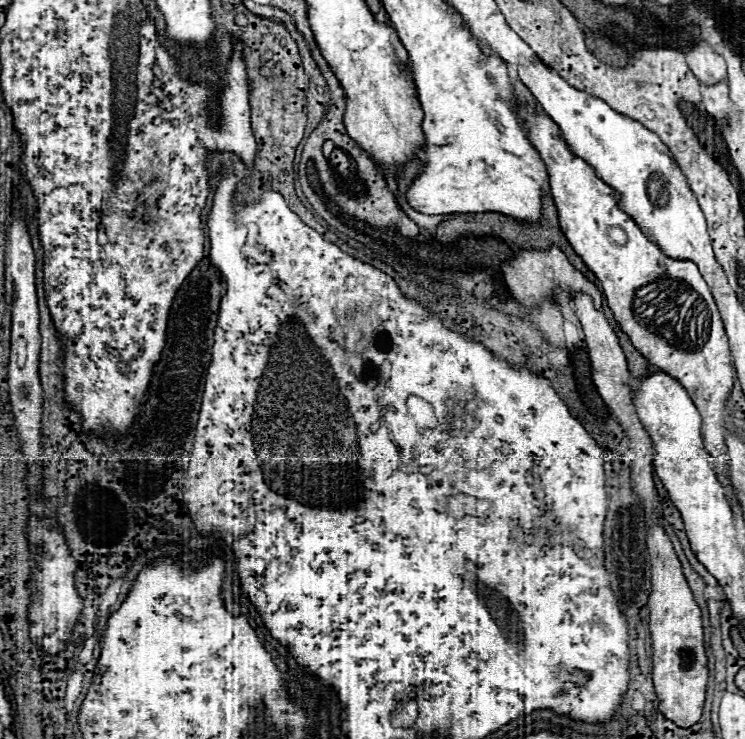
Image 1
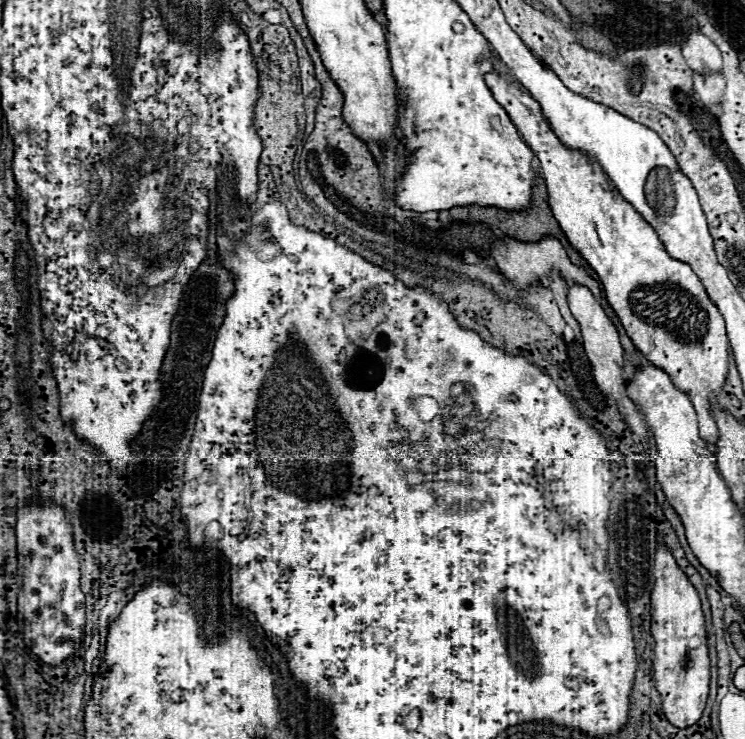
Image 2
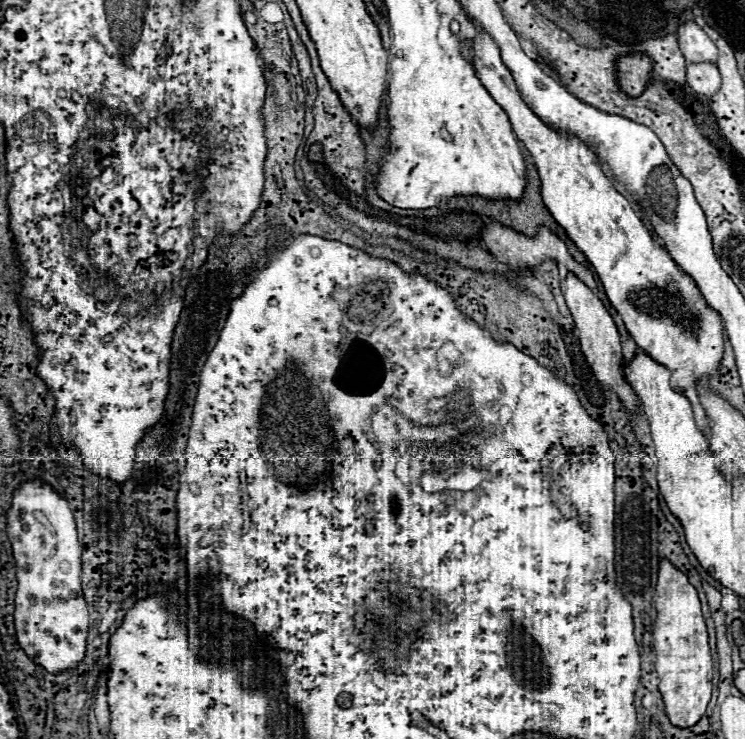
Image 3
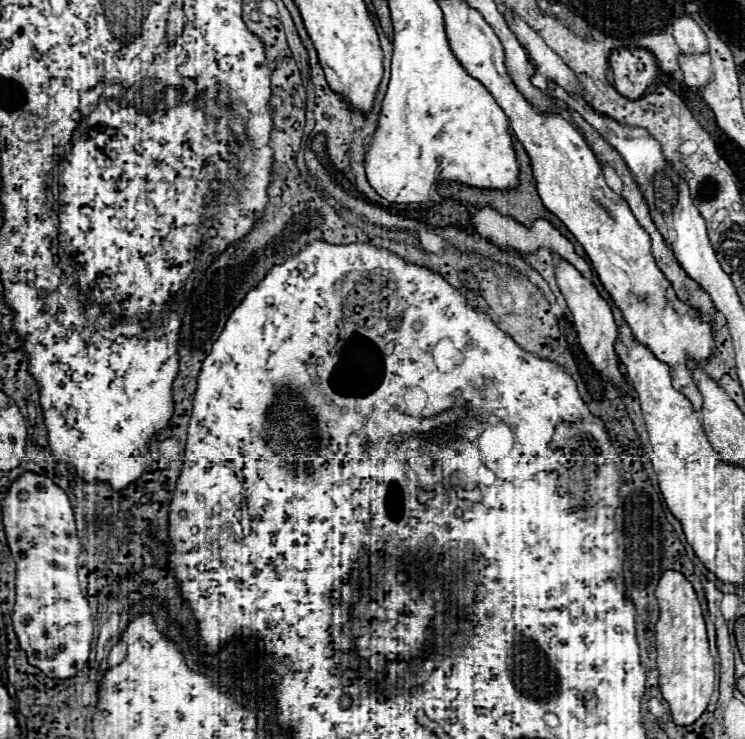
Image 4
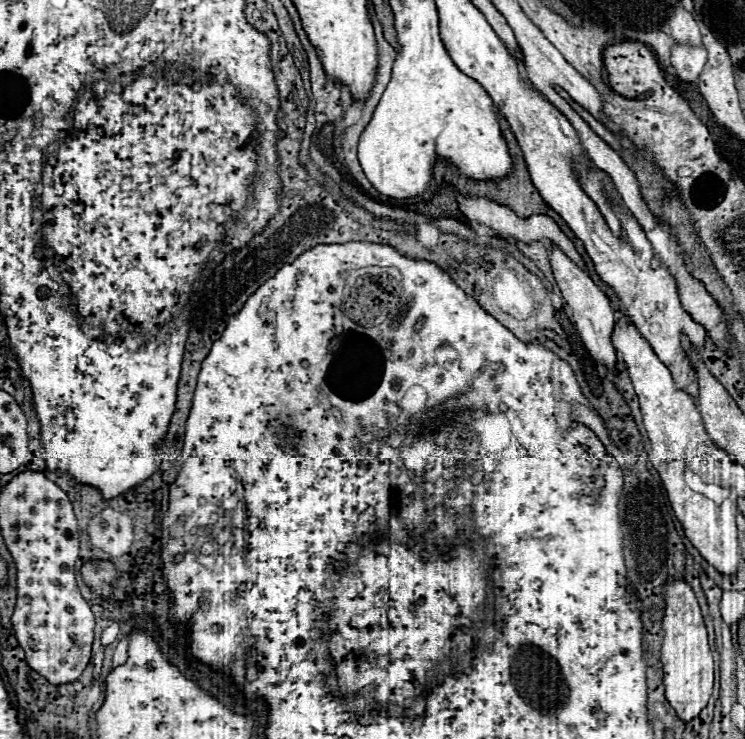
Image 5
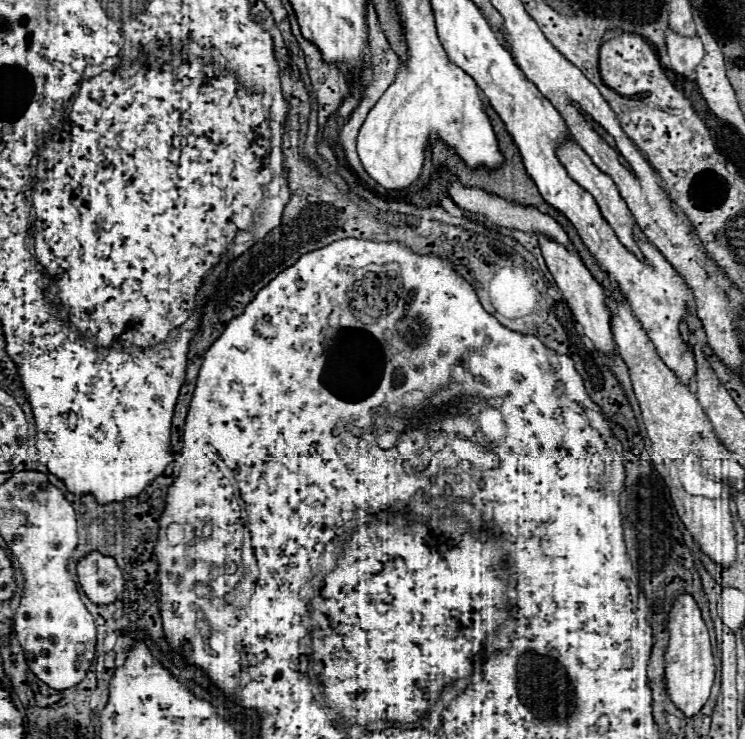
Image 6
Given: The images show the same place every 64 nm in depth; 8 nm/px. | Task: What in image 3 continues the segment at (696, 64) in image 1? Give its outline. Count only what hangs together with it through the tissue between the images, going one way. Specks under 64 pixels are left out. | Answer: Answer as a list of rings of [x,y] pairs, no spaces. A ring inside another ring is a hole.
[[[686,22],[678,28],[678,44],[684,58],[692,64],[700,64],[700,62],[716,64],[718,60],[718,50],[714,42],[694,22]]]

